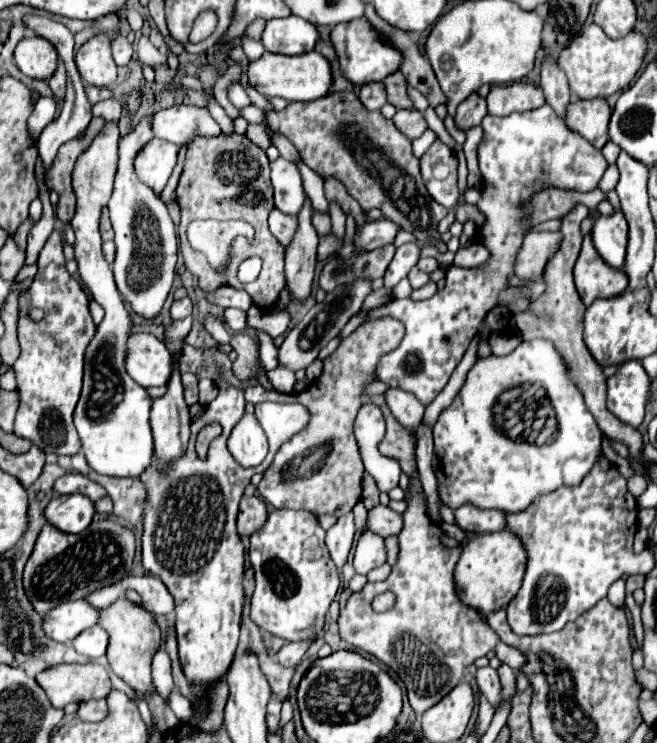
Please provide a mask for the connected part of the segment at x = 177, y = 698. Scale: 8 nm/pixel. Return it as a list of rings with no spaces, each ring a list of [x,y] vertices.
[[[174,689],[168,697],[168,705],[170,709],[176,713],[176,717],[180,721],[186,721],[190,715],[192,715],[192,705],[190,705],[190,699],[186,699],[184,695],[178,693],[178,689]]]

